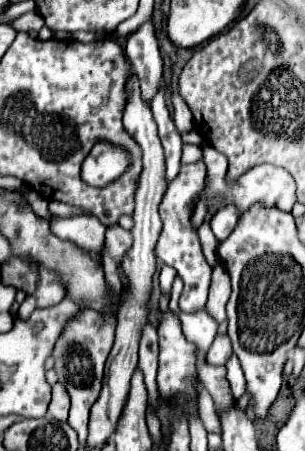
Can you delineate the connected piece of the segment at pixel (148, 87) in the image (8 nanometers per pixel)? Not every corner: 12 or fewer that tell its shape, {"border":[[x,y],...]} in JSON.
{"border":[[153,18],[127,38],[125,54],[149,104],[163,74]]}

